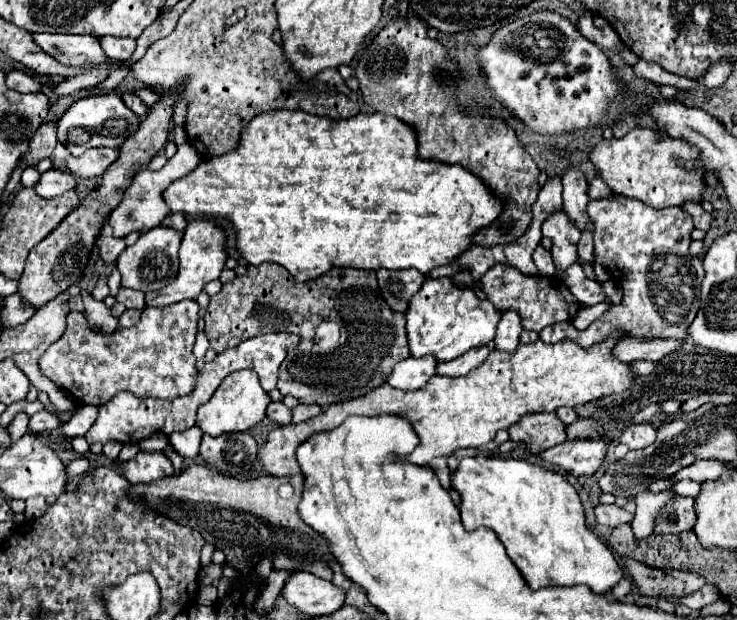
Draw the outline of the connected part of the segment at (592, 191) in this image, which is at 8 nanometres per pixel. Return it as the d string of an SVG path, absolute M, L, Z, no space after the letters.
M592 178L590 184L588 184L588 196L590 198L608 198L608 196L614 196L614 192L604 184L602 178Z

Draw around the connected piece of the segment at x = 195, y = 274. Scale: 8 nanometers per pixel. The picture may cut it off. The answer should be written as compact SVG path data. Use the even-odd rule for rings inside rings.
M190 220L184 230L184 240L180 246L180 270L178 270L176 280L172 284L164 286L162 290L146 292L146 306L168 306L168 304L176 304L186 298L196 300L208 282L218 280L218 276L226 264L226 258L228 256L226 256L224 230L210 220Z

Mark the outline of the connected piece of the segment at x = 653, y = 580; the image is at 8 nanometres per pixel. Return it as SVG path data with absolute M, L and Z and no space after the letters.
M622 560L628 574L640 588L644 596L654 598L682 598L690 592L700 590L706 582L696 572L680 572L680 570L660 570L660 568L646 568L644 564L636 564L632 560Z

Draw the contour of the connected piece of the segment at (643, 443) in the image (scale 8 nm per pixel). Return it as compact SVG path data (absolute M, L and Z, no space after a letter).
M630 424L620 436L620 442L626 444L630 450L646 448L654 440L656 440L656 430L650 424Z

